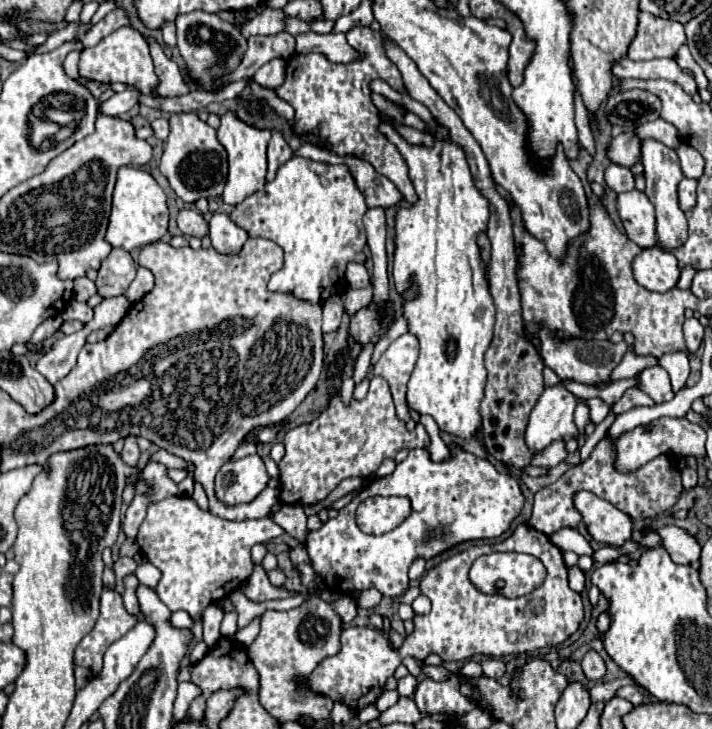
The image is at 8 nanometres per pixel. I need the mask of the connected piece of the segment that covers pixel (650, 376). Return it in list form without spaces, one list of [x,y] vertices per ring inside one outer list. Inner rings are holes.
[[[652,366],[640,372],[640,388],[656,402],[666,402],[674,398],[668,372],[662,366]]]

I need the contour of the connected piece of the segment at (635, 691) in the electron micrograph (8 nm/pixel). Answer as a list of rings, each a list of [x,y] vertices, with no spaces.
[[[624,686],[618,690],[618,696],[626,698],[632,706],[640,706],[640,704],[646,704],[646,696],[640,692],[638,686]]]

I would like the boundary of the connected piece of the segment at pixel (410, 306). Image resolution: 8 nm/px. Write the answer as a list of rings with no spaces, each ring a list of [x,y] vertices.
[[[378,112],[378,116],[378,128],[404,156],[418,196],[412,206],[400,206],[396,212],[396,252],[392,266],[396,290],[406,296],[402,302],[402,316],[408,322],[408,332],[414,334],[420,342],[420,356],[408,382],[408,404],[418,414],[430,414],[442,432],[454,434],[458,438],[470,438],[480,426],[480,402],[484,398],[486,386],[484,352],[490,346],[494,328],[494,300],[488,290],[484,260],[476,242],[478,234],[488,230],[490,202],[476,188],[474,176],[466,164],[466,154],[450,140],[448,128],[438,124],[438,128],[432,132],[434,144],[418,146],[406,142],[396,132],[396,124],[392,124],[392,118],[386,112]]]

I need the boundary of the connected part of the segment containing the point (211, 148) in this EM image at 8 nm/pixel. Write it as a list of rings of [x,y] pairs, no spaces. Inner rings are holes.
[[[196,112],[172,114],[168,122],[170,136],[164,144],[164,154],[158,166],[160,172],[168,178],[176,196],[186,204],[194,204],[198,198],[218,198],[228,176],[228,162],[224,146],[216,138],[216,130],[202,122]]]

